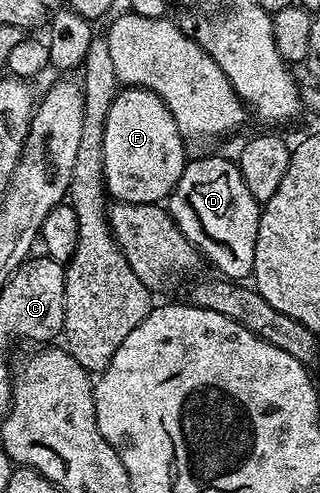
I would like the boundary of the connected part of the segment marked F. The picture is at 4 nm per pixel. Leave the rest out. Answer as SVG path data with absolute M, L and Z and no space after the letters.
M124 87L109 106L109 118L105 118L105 138L103 139L103 178L112 201L133 202L134 204L158 204L170 197L171 191L189 163L183 136L173 122L173 114L157 94L144 88Z

